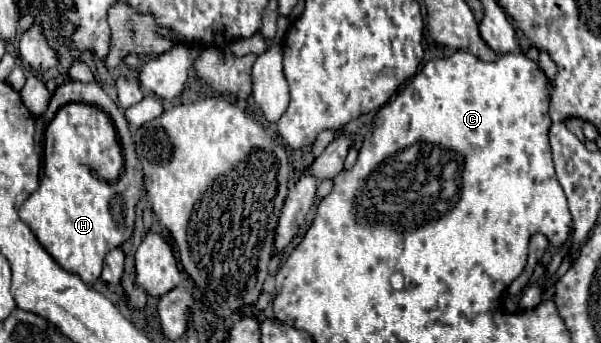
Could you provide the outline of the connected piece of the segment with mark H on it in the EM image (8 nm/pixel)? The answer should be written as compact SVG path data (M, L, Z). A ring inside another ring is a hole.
M68 81L60 85L42 117L44 123L48 123L44 133L44 177L40 187L20 207L20 217L62 269L76 273L86 285L94 285L100 279L104 255L128 241L134 231L136 207L144 189L144 175L136 157L132 131L120 107L106 95L98 81ZM116 131L120 135L122 149L128 149L128 169L122 175L124 155L120 151ZM68 157L76 157L90 165L100 179L96 179L88 167Z

